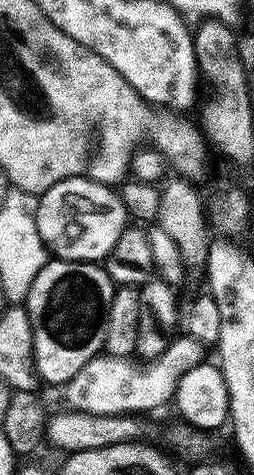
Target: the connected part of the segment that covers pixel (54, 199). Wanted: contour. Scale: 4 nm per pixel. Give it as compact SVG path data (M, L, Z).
M68 178L55 184L50 190L40 195L37 204L37 227L39 236L45 242L45 249L54 259L67 262L100 263L115 248L115 240L119 240L125 231L127 215L121 203L121 195L116 189L103 182L92 182L89 178Z

